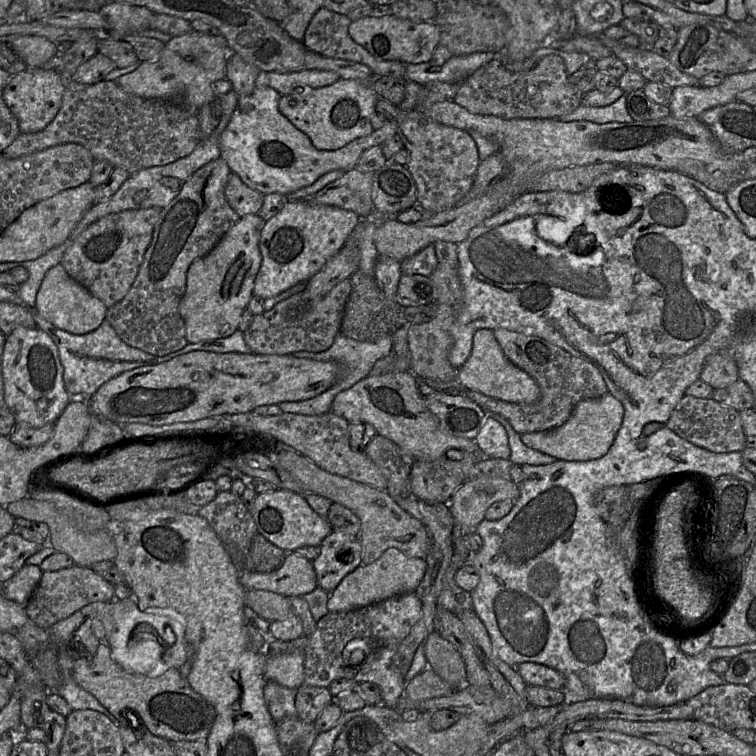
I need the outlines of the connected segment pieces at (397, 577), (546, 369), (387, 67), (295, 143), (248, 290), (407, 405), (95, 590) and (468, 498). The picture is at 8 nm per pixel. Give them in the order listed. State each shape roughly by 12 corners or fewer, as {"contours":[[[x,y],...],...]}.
{"contours":[[[387,549],[349,573],[329,595],[345,612],[415,592],[422,558]],[[504,328],[506,358],[536,381],[517,404],[461,393],[520,435],[559,427],[607,392],[596,366],[541,337]],[[321,7],[302,42],[364,64],[374,77],[406,78],[405,63],[375,58],[351,38],[352,20]],[[255,87],[217,135],[220,158],[253,190],[287,195],[398,134],[381,128],[318,150]],[[242,216],[190,265],[188,343],[238,330],[265,223]],[[411,371],[369,374],[331,412],[367,423],[414,460],[475,440],[441,430]],[[74,564],[43,572],[24,610],[47,629],[90,603],[111,583]],[[467,479],[448,504],[453,538],[476,532],[493,503],[515,502],[518,485]]]}

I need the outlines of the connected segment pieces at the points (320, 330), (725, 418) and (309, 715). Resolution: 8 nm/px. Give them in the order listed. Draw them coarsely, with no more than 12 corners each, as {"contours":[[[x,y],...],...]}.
{"contours":[[[351,282],[305,289],[254,315],[253,353],[323,352],[339,334]],[[684,395],[667,422],[690,443],[741,452],[739,412]],[[302,684],[295,707],[314,723],[334,701],[328,688]]]}

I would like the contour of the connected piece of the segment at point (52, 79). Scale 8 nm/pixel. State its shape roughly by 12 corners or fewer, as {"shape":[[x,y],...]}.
{"shape":[[27,68],[12,75],[3,100],[20,133],[57,115],[66,79]]}

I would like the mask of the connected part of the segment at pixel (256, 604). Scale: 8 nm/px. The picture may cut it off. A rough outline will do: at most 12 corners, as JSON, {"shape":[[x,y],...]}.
{"shape":[[247,590],[245,606],[270,622],[291,613],[288,597]]}

